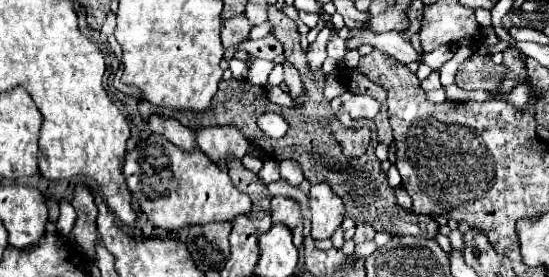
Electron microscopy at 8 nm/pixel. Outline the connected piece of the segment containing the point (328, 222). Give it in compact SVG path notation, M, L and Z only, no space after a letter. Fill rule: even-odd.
M316 184L310 188L310 220L312 238L324 240L334 234L334 230L344 220L344 202L332 192L328 184Z

